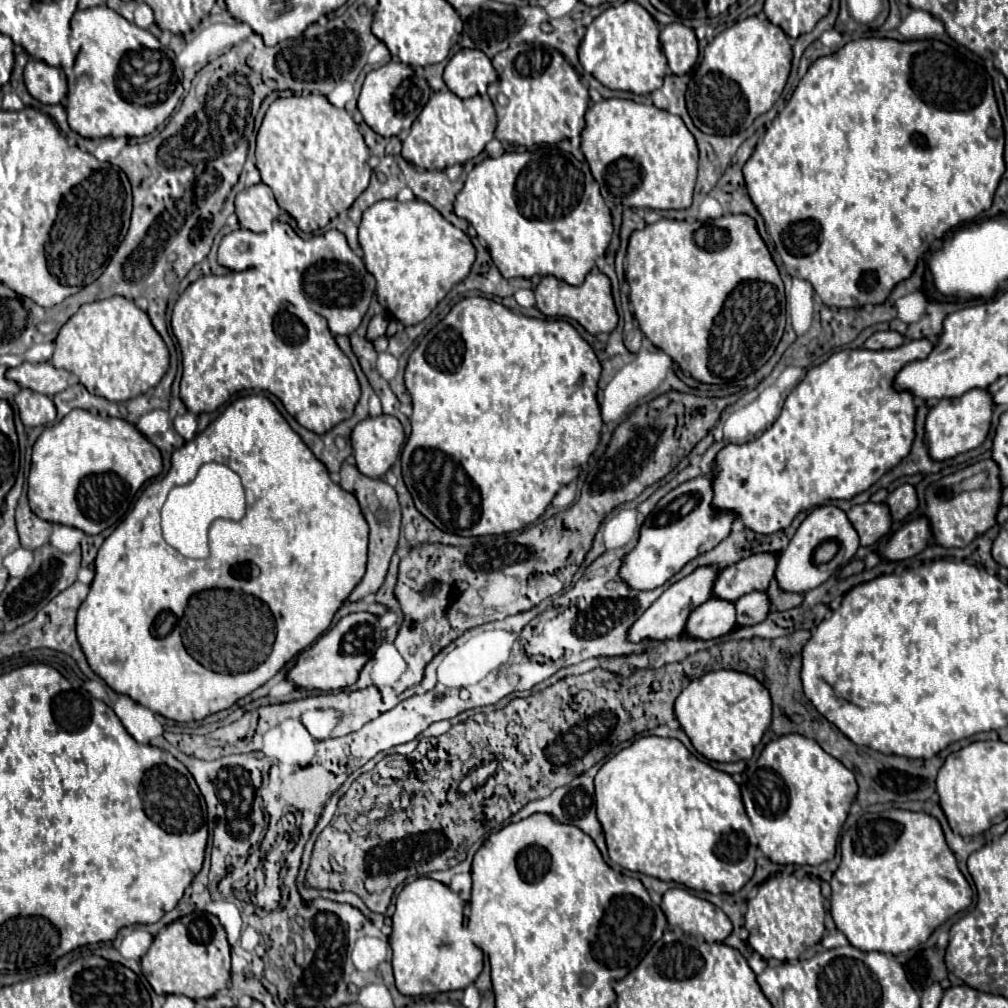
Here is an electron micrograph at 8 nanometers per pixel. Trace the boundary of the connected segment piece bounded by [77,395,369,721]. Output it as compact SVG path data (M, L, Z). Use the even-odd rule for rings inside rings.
M249 395L233 401L203 433L179 447L171 463L167 477L151 481L143 489L133 511L101 545L95 559L95 579L77 613L77 637L89 667L113 691L129 695L133 701L173 721L199 721L209 713L231 707L237 699L255 691L329 629L335 611L365 575L369 527L357 499L329 479L325 465L305 443L301 443L301 437L263 395ZM211 461L225 463L241 477L247 493L247 513L241 521L217 519L213 527L213 549L207 561L187 559L165 543L159 511L173 487L191 483L199 467ZM251 563L259 567L259 577L243 579L233 575L235 571L245 573L247 569L243 565ZM297 597L303 597L303 625Z

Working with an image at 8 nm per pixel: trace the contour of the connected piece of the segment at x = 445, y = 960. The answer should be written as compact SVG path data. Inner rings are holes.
M419 877L401 889L395 903L393 933L389 937L392 969L399 993L429 995L429 993L455 991L455 989L465 989L479 977L479 973L483 971L483 951L475 943L471 943L463 933L463 909L465 909L465 901L457 893L453 893L441 881L429 877Z

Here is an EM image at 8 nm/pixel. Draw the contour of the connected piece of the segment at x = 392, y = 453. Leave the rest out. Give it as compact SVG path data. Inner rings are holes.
M379 415L359 421L351 433L357 469L367 477L381 477L401 455L405 443L403 425L397 417Z

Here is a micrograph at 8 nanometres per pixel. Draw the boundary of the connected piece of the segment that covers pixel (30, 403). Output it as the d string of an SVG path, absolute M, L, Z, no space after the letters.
M21 389L15 395L21 423L27 427L49 425L55 421L55 405L47 395L35 393L31 389Z

